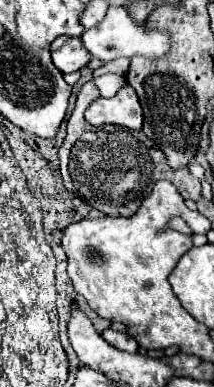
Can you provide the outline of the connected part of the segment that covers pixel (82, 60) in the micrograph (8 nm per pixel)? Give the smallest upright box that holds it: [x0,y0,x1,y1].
[51,36,91,74]

